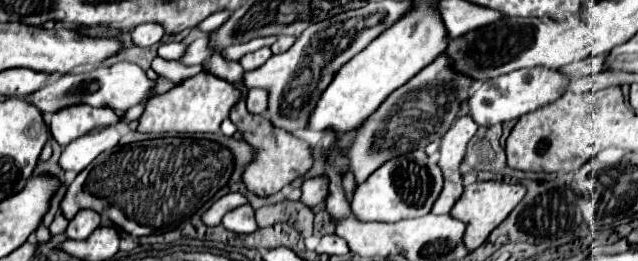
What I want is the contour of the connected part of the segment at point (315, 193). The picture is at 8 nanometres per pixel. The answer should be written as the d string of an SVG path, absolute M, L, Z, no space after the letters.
M306 177L304 181L302 181L302 197L300 197L300 203L304 203L306 207L316 207L316 205L320 205L320 203L324 203L326 201L326 197L322 195L322 183L320 181L316 181L318 177Z

